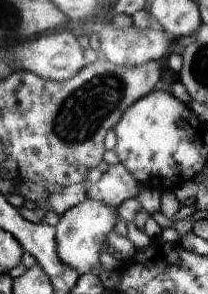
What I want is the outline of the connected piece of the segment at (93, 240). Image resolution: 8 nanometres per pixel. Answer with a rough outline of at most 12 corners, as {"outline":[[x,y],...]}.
{"outline":[[86,199],[54,227],[57,255],[99,277],[118,208]]}

